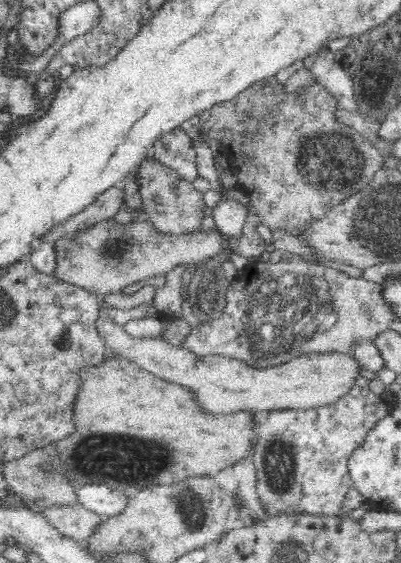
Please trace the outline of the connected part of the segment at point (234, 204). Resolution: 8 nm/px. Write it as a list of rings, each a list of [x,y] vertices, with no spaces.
[[[222,199],[217,202],[214,209],[215,223],[225,234],[241,237],[241,229],[249,217],[249,208],[239,199]]]

